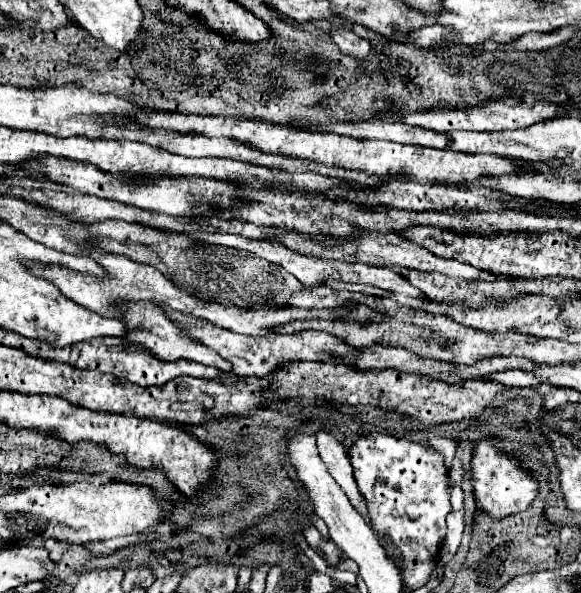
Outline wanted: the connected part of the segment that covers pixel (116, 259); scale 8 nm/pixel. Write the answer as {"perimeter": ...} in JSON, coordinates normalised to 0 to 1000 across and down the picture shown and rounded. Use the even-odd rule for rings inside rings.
{"perimeter":[[[158,423],[158,433],[186,457],[182,470],[158,470],[155,464],[134,464],[131,457],[117,457],[110,450],[62,450],[59,444],[48,444],[62,464],[76,464],[76,470],[96,477],[110,497],[127,504],[131,511],[151,518],[155,524],[186,535],[186,538],[207,538],[210,535],[210,518],[224,508],[272,508],[286,511],[296,521],[306,521],[315,528],[329,528],[336,518],[349,516],[349,508],[336,508],[329,497],[317,497],[310,487],[293,481],[293,474],[282,467],[279,457],[272,457],[265,447],[248,447],[234,444],[213,430],[196,430],[196,427],[176,427],[176,423]]]}

